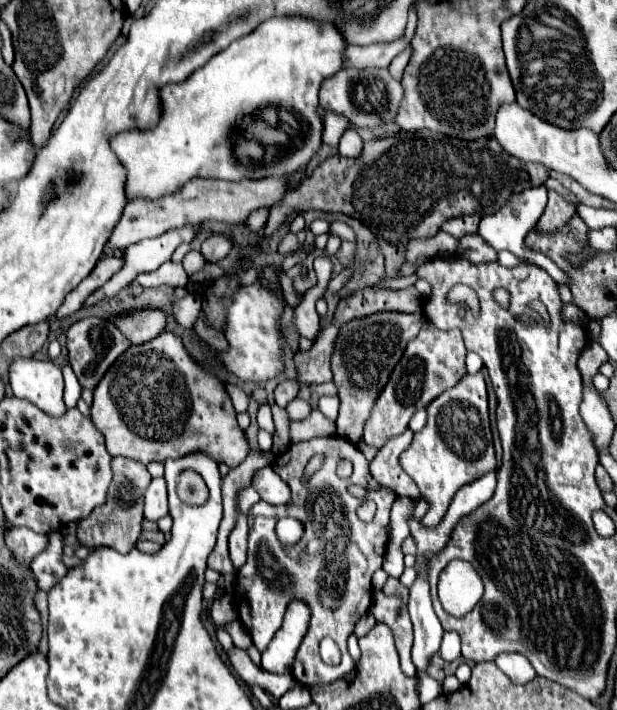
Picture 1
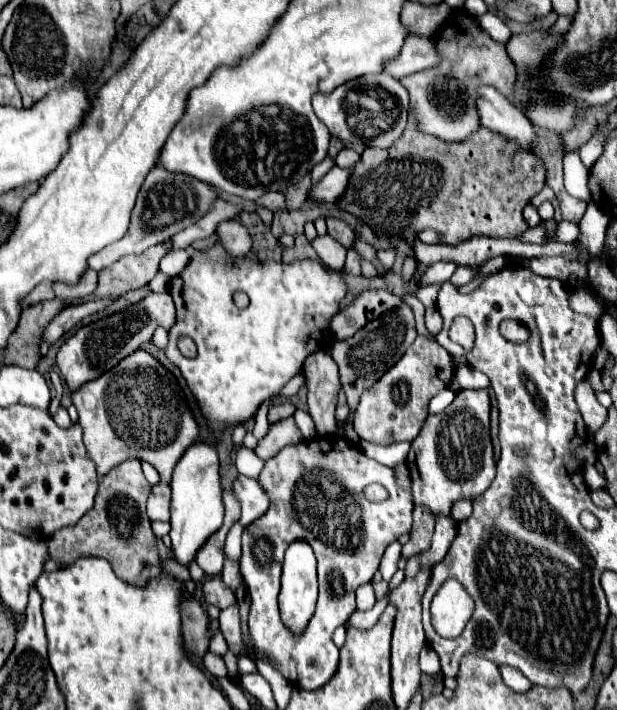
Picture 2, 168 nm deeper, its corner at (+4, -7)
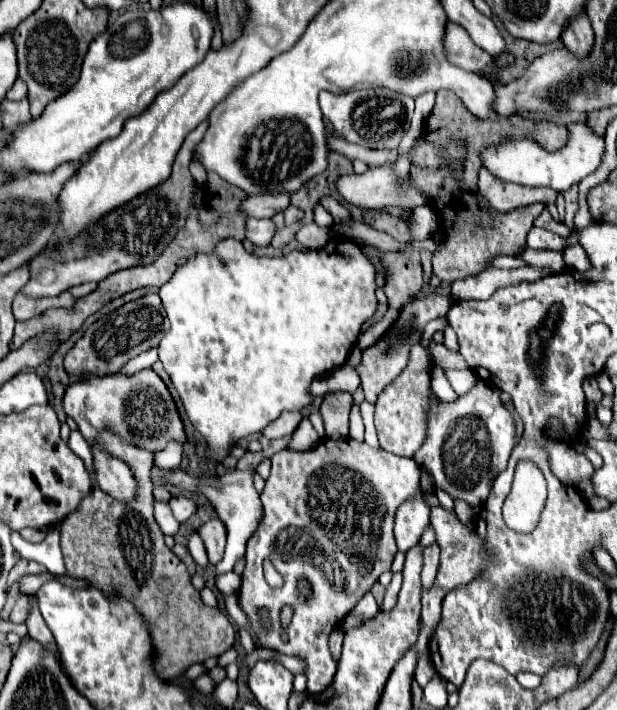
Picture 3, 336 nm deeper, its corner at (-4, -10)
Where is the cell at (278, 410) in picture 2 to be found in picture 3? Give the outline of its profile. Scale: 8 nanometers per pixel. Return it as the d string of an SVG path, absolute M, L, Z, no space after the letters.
M284 411L276 421L272 421L268 427L264 427L262 435L266 435L268 439L278 439L278 437L292 435L294 429L298 427L300 419L302 419L300 411Z

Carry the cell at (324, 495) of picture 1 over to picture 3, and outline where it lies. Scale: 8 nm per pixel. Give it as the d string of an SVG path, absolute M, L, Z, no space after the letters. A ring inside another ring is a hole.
M322 439L314 449L296 453L296 451L278 451L272 457L272 473L266 479L262 489L262 503L264 503L264 517L256 533L248 539L246 549L246 569L242 575L242 589L240 589L240 605L248 613L248 619L256 631L260 631L260 641L266 647L278 649L280 653L298 657L306 661L306 675L308 675L308 691L322 693L334 679L336 673L336 659L328 647L328 637L332 629L336 629L342 619L356 607L356 603L372 589L378 581L380 573L390 571L392 559L398 551L394 539L394 515L396 509L412 499L420 489L420 467L406 457L398 457L386 451L376 451L366 443L358 443L354 439ZM300 535L310 537L310 543L300 543ZM270 559L276 571L282 575L284 585L272 589L264 579L264 561ZM300 577L310 579L314 593L310 599L302 601L296 591L296 581ZM282 607L292 607L294 617L288 627L288 643L280 639L280 611ZM262 609L268 611L270 621L268 627L262 623L260 613Z

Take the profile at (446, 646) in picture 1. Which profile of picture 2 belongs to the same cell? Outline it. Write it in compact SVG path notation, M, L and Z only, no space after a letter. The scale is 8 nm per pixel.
M424 648L424 652L420 652L420 670L424 674L436 674L436 672L440 672L440 660L432 652L432 648Z

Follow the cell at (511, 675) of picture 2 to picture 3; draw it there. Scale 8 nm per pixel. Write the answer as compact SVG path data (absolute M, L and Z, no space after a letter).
M518 673L516 679L524 689L536 689L540 685L540 677L534 673Z

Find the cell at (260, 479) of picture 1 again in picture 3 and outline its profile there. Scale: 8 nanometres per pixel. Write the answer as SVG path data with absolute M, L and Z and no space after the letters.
M236 469L232 473L226 473L224 477L202 479L200 481L200 479L192 479L184 471L170 471L168 483L178 485L178 487L184 487L188 491L202 491L210 499L210 503L214 505L218 517L224 519L224 525L226 525L226 531L228 531L228 543L226 543L224 559L216 565L216 573L230 571L234 567L234 563L246 555L248 535L252 535L258 529L258 523L262 521L264 507L262 507L262 501L260 501L258 491L252 485L252 473L254 473L254 469L248 469L248 471L238 471Z

